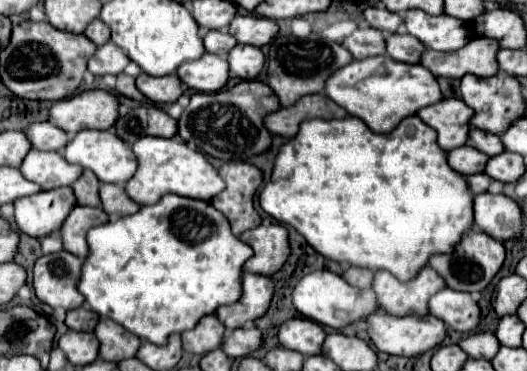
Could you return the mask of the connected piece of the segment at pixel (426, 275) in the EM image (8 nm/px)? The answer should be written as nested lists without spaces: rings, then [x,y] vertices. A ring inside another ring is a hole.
[[[428,265],[404,283],[388,271],[374,271],[372,281],[378,305],[388,315],[428,315],[428,299],[444,287],[444,279]]]

